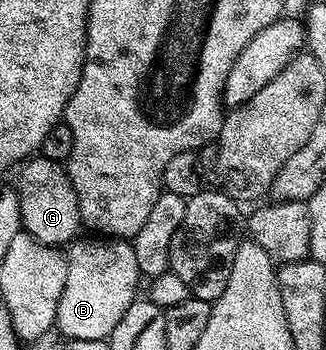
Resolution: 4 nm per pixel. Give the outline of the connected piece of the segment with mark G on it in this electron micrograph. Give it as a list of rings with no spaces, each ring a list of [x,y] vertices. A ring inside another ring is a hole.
[[[37,154],[24,161],[21,170],[19,195],[24,231],[30,232],[39,242],[54,246],[65,246],[78,239],[80,232],[77,231],[82,231],[83,225],[79,214],[79,202],[69,181],[66,165]]]

